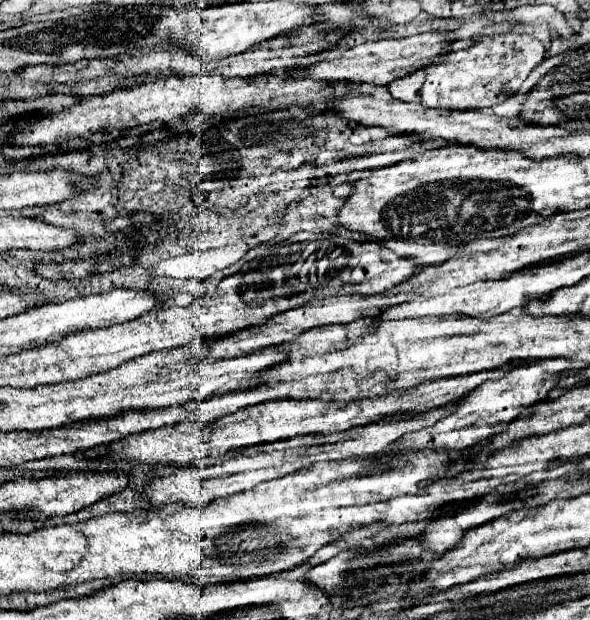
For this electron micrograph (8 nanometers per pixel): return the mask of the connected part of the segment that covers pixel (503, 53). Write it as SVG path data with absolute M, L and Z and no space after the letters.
M507 32L481 38L465 50L445 56L427 68L421 103L431 109L479 110L503 103L519 92L531 70L545 58L543 44L529 34Z

